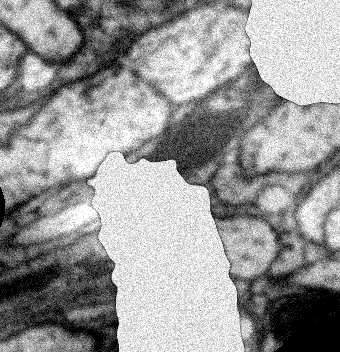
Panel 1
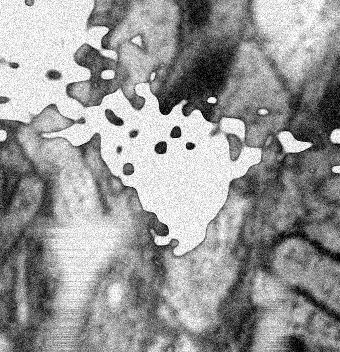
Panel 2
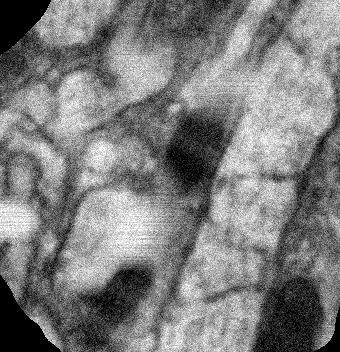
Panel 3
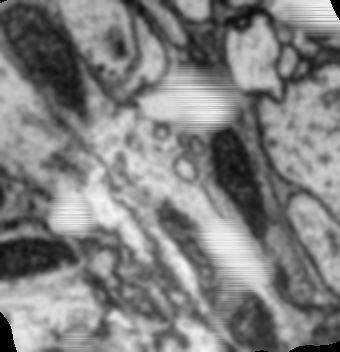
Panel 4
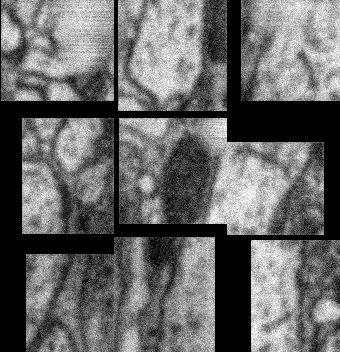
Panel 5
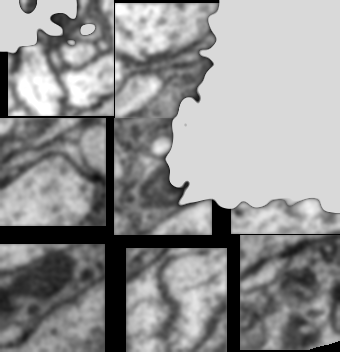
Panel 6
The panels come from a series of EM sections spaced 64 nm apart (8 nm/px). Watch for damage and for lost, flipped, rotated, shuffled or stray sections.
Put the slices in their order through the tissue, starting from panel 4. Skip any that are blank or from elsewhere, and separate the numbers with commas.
4, 6, 5, 3, 1, 2

